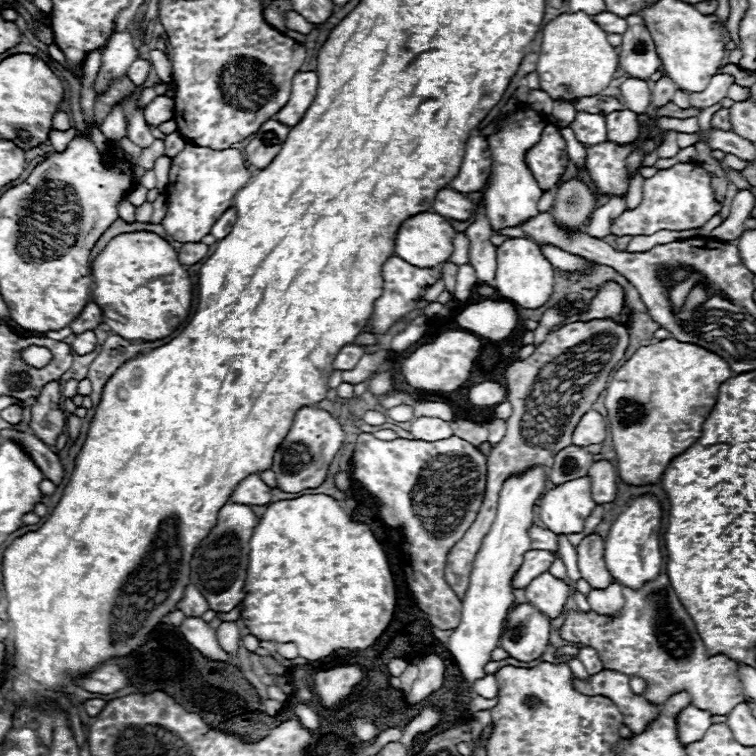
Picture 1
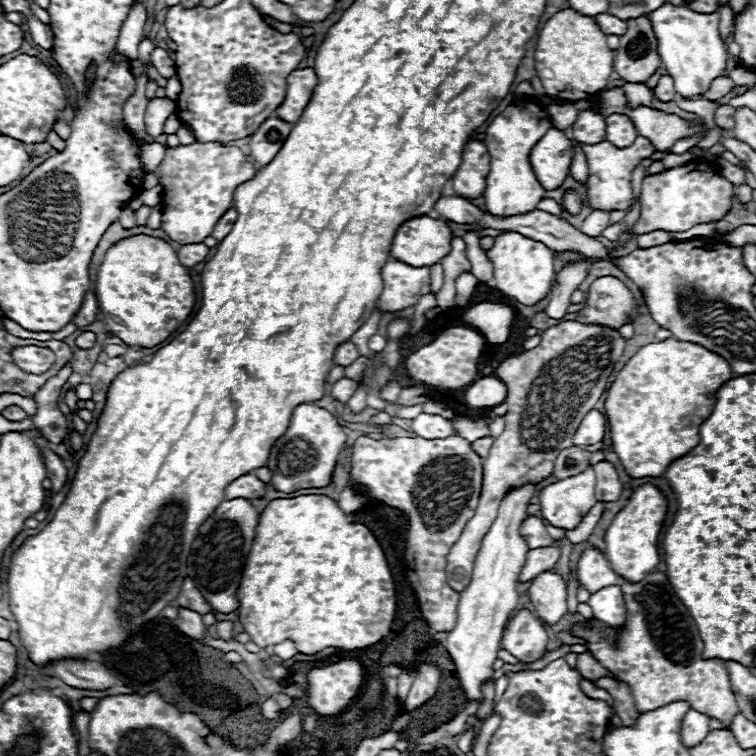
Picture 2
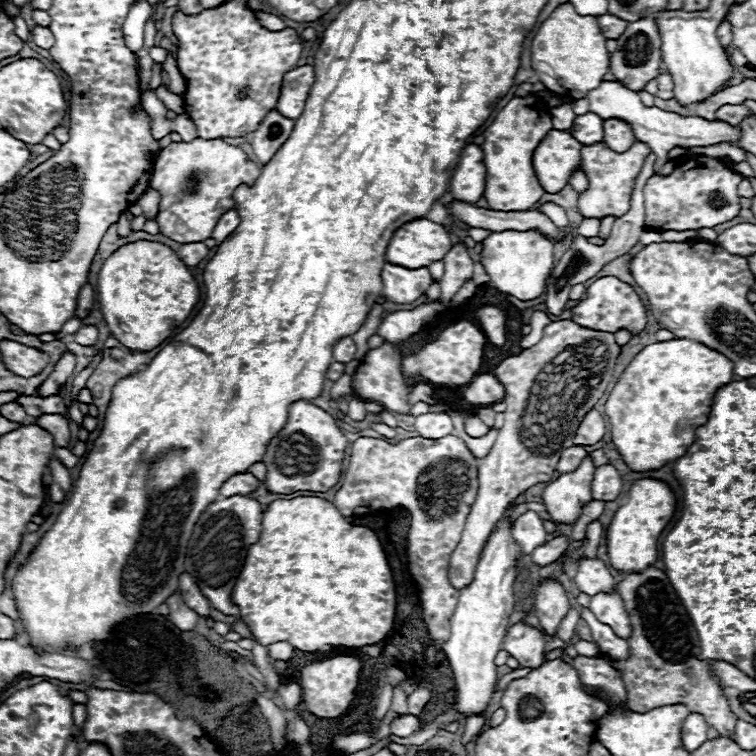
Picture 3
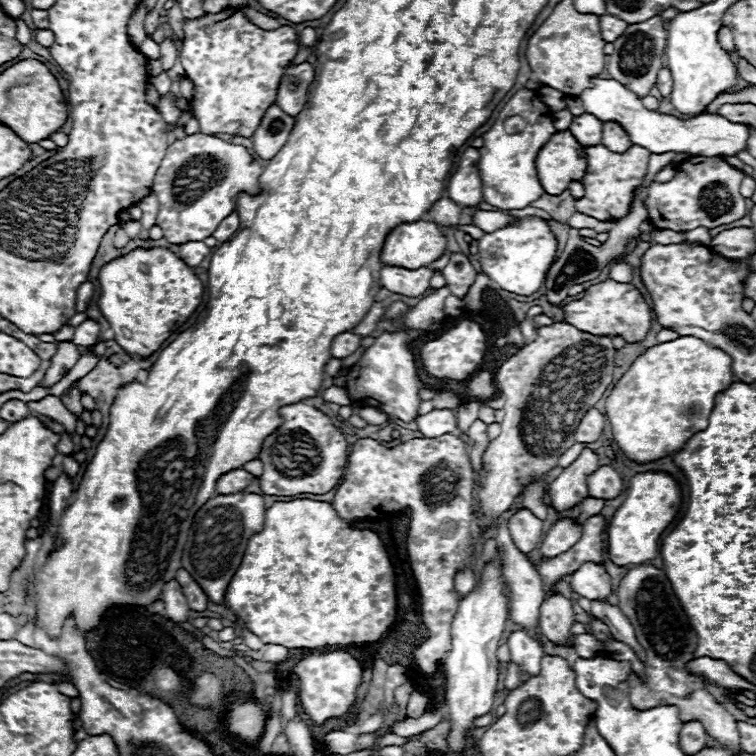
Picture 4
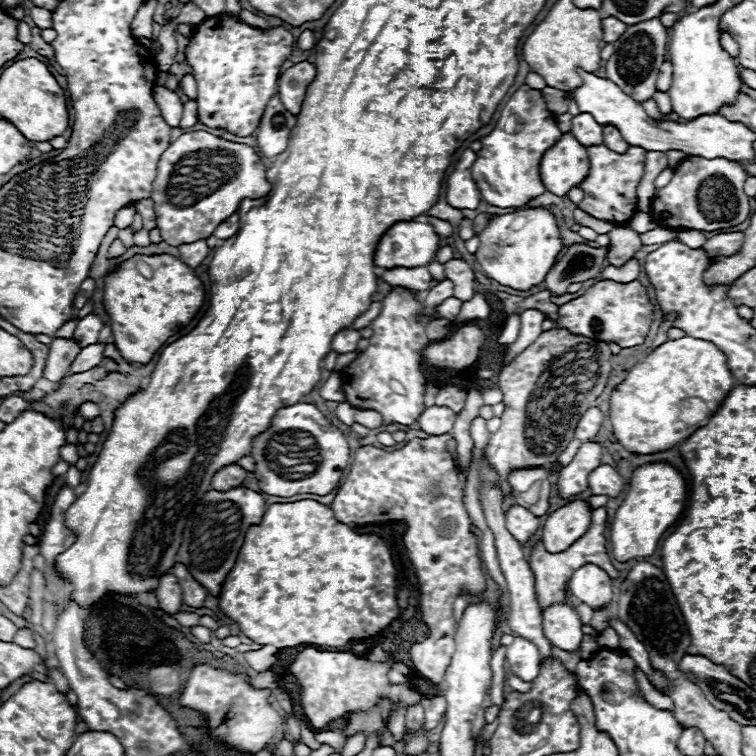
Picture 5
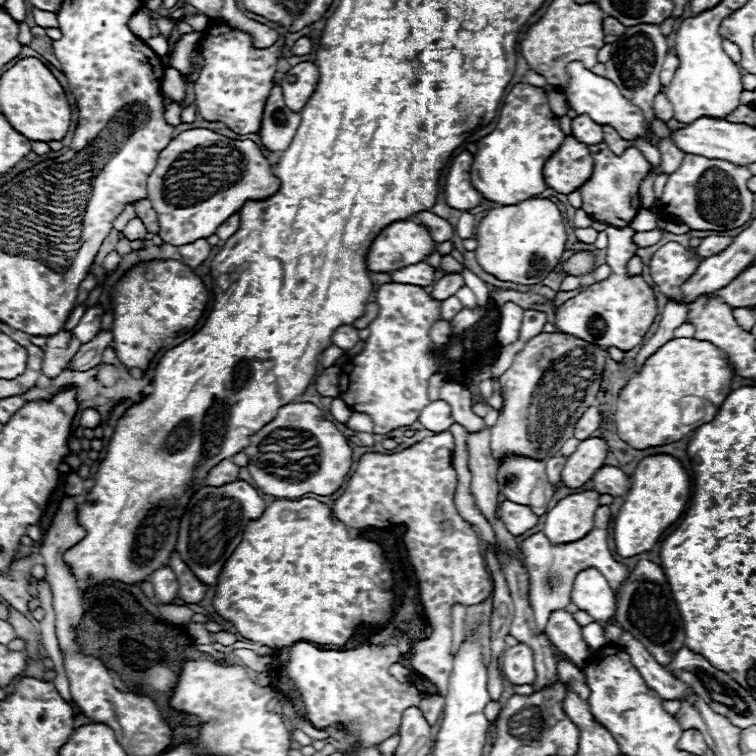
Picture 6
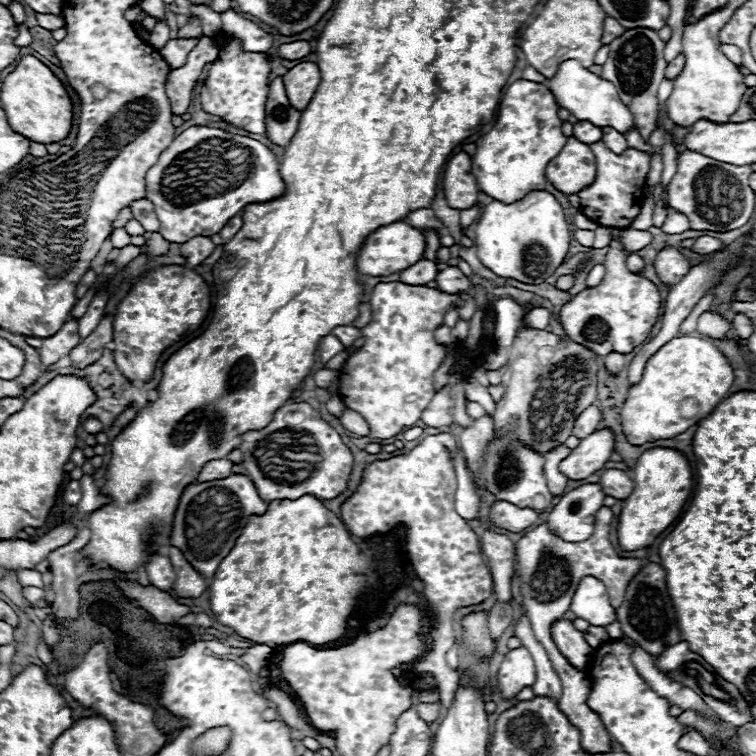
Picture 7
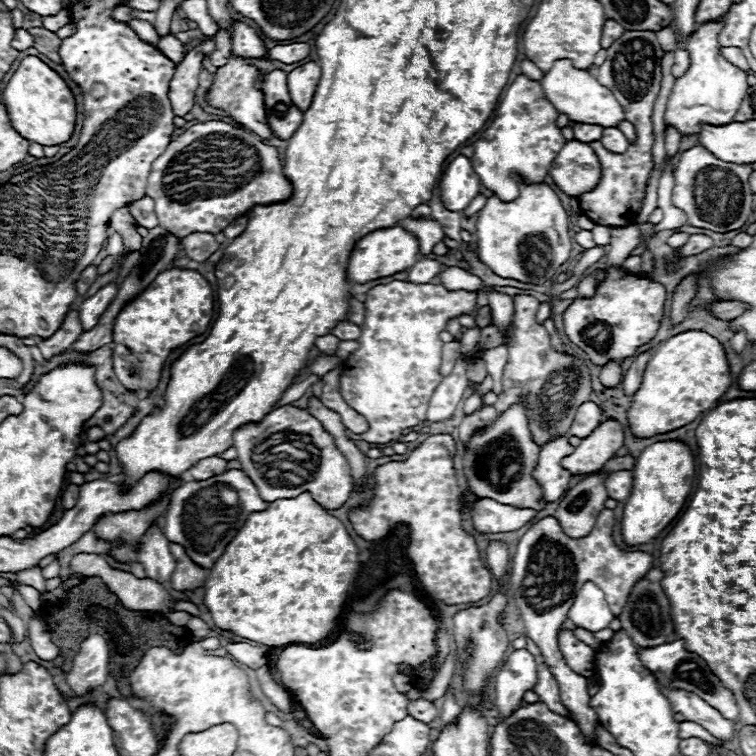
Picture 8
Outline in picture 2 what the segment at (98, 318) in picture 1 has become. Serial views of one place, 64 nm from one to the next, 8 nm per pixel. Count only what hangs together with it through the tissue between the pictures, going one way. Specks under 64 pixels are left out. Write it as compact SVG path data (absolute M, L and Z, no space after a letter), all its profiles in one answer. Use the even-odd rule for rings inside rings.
M88 290L86 296L84 296L84 300L82 300L82 308L76 312L76 316L74 316L72 322L74 322L78 328L84 328L86 324L94 322L96 314L98 314L98 302L96 302L94 292Z

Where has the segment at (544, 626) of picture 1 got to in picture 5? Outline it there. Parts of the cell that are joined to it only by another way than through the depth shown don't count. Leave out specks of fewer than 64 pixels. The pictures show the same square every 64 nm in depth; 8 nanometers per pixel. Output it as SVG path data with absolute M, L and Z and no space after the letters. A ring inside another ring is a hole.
M514 638L506 648L506 670L516 674L524 682L532 682L538 676L538 648L524 638Z

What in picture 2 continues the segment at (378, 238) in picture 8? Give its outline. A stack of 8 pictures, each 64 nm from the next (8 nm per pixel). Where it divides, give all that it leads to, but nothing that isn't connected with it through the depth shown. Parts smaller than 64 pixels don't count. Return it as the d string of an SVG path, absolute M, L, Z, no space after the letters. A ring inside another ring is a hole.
M430 216L406 220L394 234L390 258L414 268L438 264L450 252L452 232L446 222Z

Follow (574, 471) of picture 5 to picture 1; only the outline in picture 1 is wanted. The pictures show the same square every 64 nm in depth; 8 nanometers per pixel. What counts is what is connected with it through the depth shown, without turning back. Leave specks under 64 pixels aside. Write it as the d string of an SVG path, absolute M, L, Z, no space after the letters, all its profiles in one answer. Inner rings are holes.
M590 476L554 486L552 490L544 492L544 496L540 496L538 506L544 528L552 530L554 534L580 532L584 520L596 506L592 500Z

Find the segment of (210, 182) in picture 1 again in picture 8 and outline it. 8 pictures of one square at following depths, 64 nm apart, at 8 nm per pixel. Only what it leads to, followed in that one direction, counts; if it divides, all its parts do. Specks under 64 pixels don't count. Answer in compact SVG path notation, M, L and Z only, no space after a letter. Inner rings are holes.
M222 120L194 124L176 136L152 164L146 196L156 204L160 226L184 238L190 232L218 234L254 206L286 202L292 182L284 176L280 154L256 134ZM208 182L226 184L208 184Z

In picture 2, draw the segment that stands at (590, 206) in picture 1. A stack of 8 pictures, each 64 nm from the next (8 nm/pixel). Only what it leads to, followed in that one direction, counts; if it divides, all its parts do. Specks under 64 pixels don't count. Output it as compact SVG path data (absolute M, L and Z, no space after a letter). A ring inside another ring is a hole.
M568 192L568 194L564 196L564 206L566 206L568 212L576 214L576 212L580 212L580 208L582 208L582 200L580 200L580 196L578 196L576 192Z

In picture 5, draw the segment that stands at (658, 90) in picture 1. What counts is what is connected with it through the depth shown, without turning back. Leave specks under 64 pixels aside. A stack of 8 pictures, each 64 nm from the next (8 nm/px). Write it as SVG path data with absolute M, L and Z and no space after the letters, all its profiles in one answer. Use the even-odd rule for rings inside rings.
M666 60L666 62L662 64L662 68L660 68L660 74L658 74L658 82L656 82L656 86L658 86L660 92L666 92L666 90L670 88L670 84L672 84L672 62Z

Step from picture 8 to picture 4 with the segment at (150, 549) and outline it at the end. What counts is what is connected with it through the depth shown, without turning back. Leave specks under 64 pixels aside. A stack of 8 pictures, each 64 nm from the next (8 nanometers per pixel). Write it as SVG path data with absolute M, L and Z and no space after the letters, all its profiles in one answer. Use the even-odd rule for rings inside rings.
M170 580L164 584L164 590L162 590L162 596L160 600L164 602L164 610L166 610L166 616L174 622L186 622L190 618L190 608L186 604L186 598L180 590L180 584L176 580Z

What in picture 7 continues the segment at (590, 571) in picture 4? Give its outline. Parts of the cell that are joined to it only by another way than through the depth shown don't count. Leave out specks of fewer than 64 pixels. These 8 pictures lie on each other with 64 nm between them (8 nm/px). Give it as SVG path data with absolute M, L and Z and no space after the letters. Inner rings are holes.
M586 576L580 580L572 596L570 610L576 618L590 622L590 626L608 626L616 620L616 612L610 606L608 592L604 584L594 576Z

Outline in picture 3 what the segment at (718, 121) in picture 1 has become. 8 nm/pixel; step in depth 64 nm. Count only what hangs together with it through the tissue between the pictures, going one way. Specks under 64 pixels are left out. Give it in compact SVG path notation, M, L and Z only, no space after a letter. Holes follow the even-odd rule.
M724 104L724 106L718 108L716 118L718 118L718 120L724 120L724 122L728 122L728 124L732 124L732 126L736 126L736 124L740 124L746 116L752 116L752 114L754 114L754 112L752 112L748 106L744 106L744 104Z

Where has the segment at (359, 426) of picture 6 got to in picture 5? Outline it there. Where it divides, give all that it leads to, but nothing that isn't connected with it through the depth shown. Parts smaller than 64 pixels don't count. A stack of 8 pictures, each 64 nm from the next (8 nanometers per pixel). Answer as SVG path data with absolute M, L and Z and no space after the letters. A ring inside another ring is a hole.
M356 410L354 422L366 426L366 428L378 428L382 424L382 416L372 412L372 410Z

